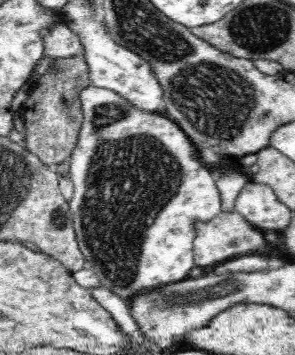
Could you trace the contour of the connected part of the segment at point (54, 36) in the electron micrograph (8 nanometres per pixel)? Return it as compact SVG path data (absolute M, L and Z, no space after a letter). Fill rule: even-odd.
M67 25L55 26L54 30L44 33L42 40L47 48L43 57L74 58L84 61L86 47L82 44L82 38Z

